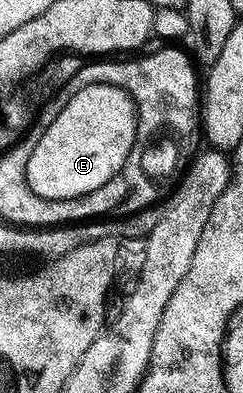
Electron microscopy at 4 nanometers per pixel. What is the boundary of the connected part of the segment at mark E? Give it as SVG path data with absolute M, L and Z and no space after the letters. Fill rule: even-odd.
M89 85L84 91L76 91L32 152L26 164L28 187L49 201L88 195L104 187L125 170L137 126L134 101L118 85Z

